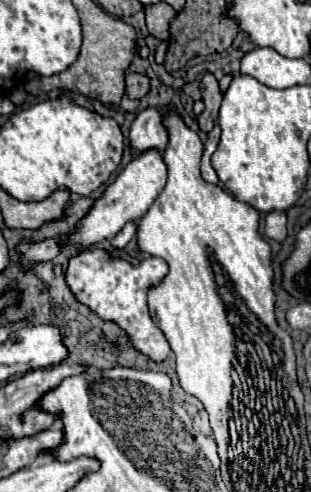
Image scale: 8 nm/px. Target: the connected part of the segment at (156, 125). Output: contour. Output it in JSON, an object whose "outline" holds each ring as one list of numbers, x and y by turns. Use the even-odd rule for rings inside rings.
{"outline":[[147,107,135,117,129,139,131,139,131,147,137,153,153,147,163,151,167,147,169,135,167,135,167,127,163,125,163,119,165,119,165,113,157,107]]}

